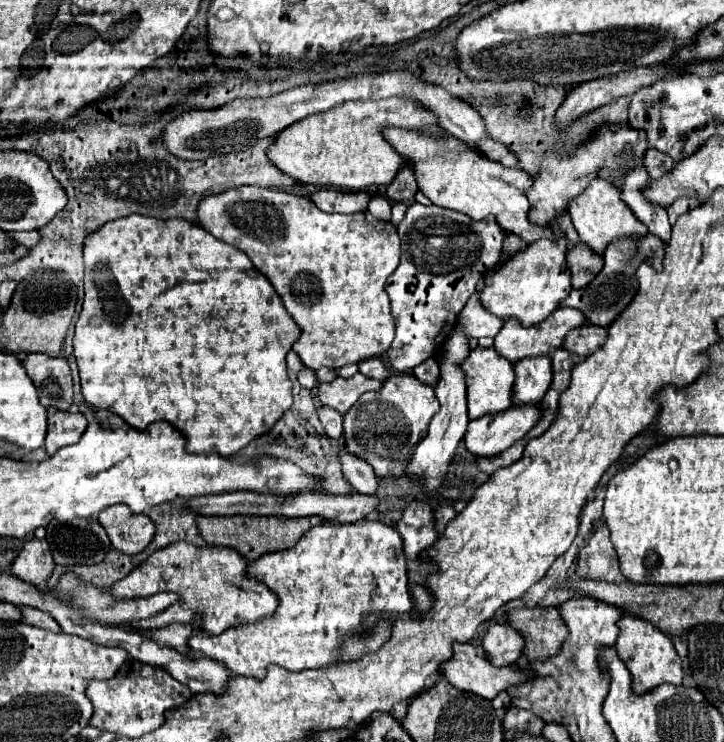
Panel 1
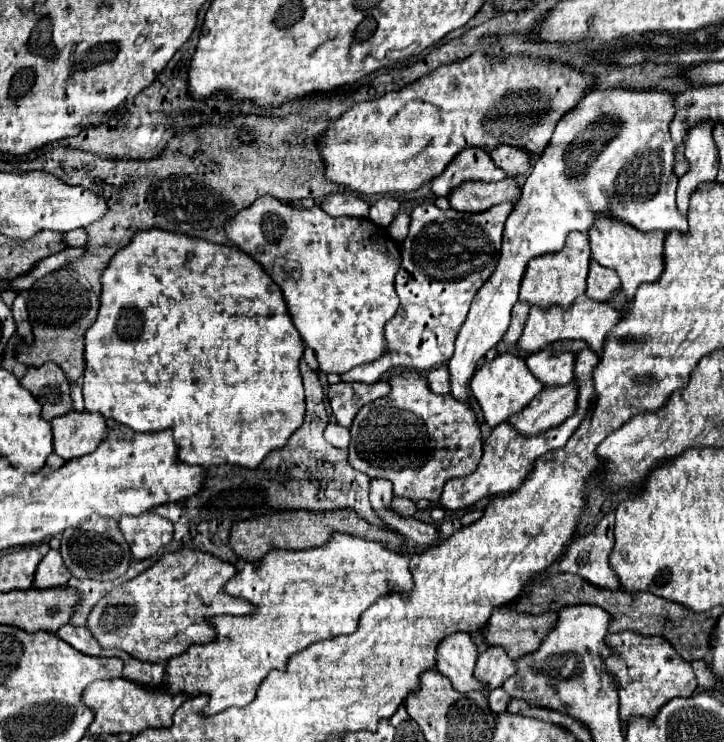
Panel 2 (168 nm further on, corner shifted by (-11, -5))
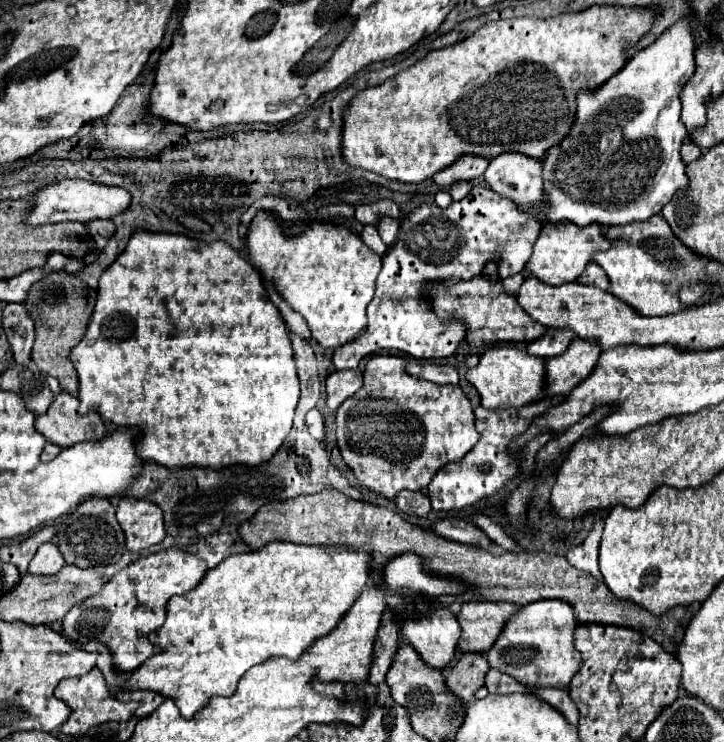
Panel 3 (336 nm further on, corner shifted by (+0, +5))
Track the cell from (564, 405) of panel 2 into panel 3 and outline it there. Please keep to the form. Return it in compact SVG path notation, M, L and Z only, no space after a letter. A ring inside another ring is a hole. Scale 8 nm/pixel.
M574 338L572 346L560 358L548 358L546 362L546 396L568 394L580 384L596 366L600 356L600 344Z

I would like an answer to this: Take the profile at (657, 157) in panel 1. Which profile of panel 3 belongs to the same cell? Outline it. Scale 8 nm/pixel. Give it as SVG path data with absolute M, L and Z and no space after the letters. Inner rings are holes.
M690 140L684 142L684 146L682 146L682 160L684 160L684 164L690 164L690 162L696 160L700 154L702 154L700 146L696 146L696 144L690 142Z

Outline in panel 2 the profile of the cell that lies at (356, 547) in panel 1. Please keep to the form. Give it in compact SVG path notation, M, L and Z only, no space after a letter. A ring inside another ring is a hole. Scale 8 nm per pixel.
M341 532L331 534L325 546L317 546L311 550L275 550L257 562L247 562L243 570L239 570L237 576L227 582L225 590L231 596L249 600L257 606L257 610L251 616L215 616L211 622L217 626L217 638L211 644L191 646L187 648L187 652L169 660L169 678L165 682L169 692L187 692L189 696L197 692L209 694L211 702L203 710L207 712L207 716L223 712L231 706L251 704L259 684L267 678L267 674L273 668L287 668L287 660L293 654L309 648L315 642L355 632L361 612L365 612L375 600L389 596L391 592L409 596L413 588L409 562L411 554L395 552L381 542L371 542Z

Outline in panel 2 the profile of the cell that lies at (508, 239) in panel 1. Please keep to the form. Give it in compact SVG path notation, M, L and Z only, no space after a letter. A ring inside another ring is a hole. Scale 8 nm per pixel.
M625 88L595 90L583 96L579 104L559 120L549 146L521 186L519 204L505 222L499 264L477 292L467 320L457 334L455 354L447 364L451 396L455 396L455 400L463 404L469 402L469 382L477 364L507 332L511 310L519 294L519 282L529 260L559 252L567 234L573 230L587 232L599 212L611 214L641 232L687 232L687 218L683 218L675 206L675 144L669 136L669 122L675 110L671 96L673 94Z

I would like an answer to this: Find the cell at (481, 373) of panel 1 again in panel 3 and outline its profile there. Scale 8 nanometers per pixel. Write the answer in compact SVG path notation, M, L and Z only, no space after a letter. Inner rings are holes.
M494 346L480 356L478 366L468 370L466 380L480 392L484 408L520 408L544 400L544 358L532 358L512 346Z

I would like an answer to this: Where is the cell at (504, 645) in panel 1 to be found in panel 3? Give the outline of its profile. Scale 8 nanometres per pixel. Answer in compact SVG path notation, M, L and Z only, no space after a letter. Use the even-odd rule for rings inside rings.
M462 654L456 666L446 676L448 692L458 696L462 704L474 696L474 692L484 686L484 676L488 672L488 662L482 654Z

